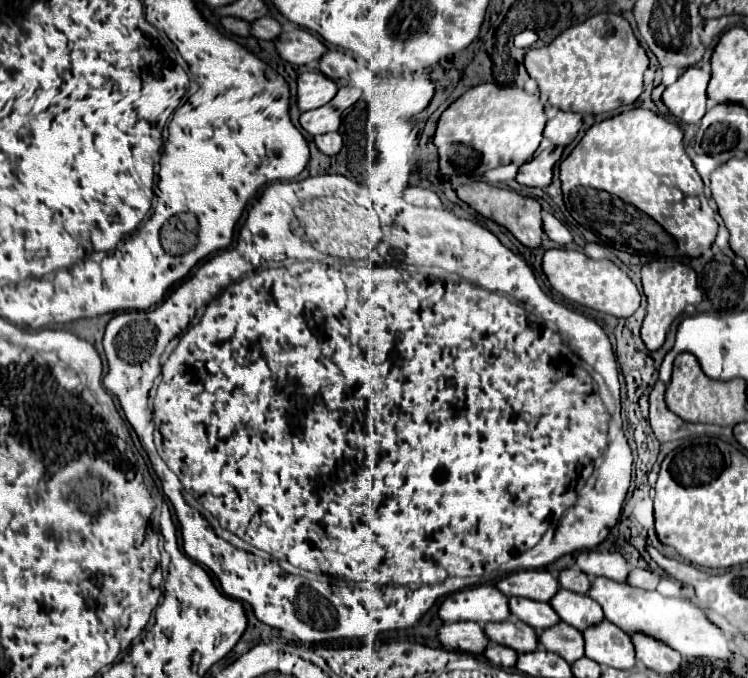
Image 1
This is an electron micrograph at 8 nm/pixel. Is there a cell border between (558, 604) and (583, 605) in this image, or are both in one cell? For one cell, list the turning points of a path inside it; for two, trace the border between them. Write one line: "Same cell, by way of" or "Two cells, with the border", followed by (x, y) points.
Same cell, by way of (581, 609)

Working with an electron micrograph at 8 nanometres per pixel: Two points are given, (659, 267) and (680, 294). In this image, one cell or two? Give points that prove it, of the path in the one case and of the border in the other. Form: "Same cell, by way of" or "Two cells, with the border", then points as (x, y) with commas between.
Same cell, by way of (679, 277), (677, 291)

